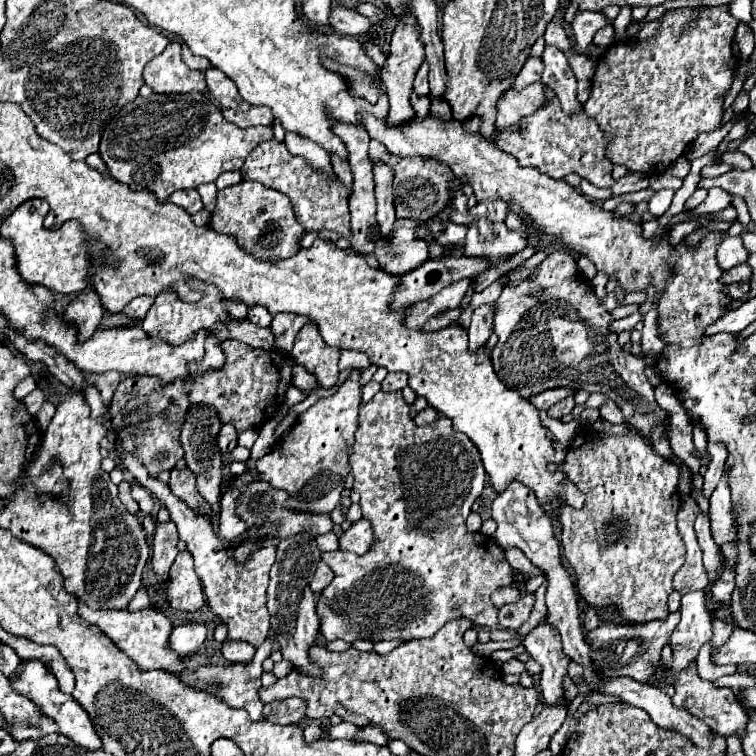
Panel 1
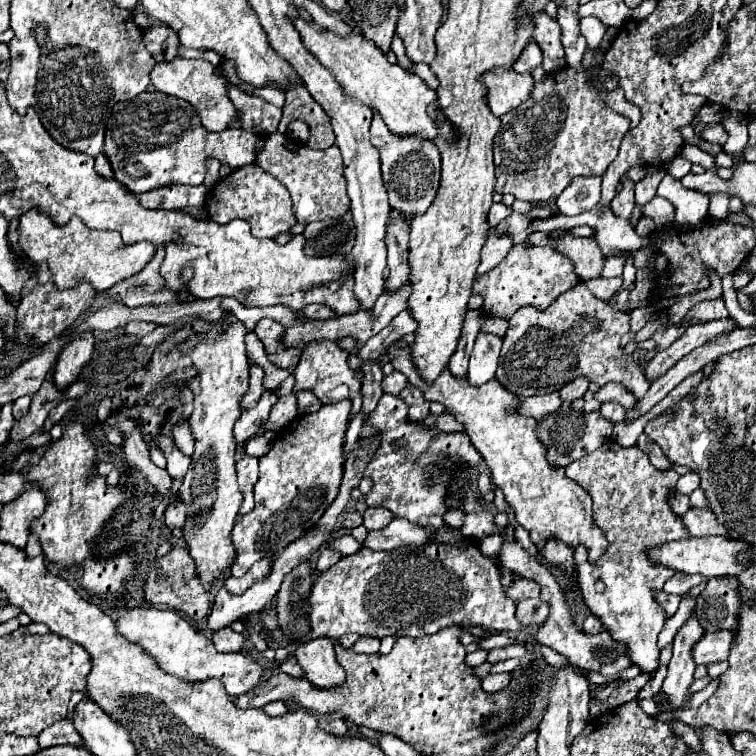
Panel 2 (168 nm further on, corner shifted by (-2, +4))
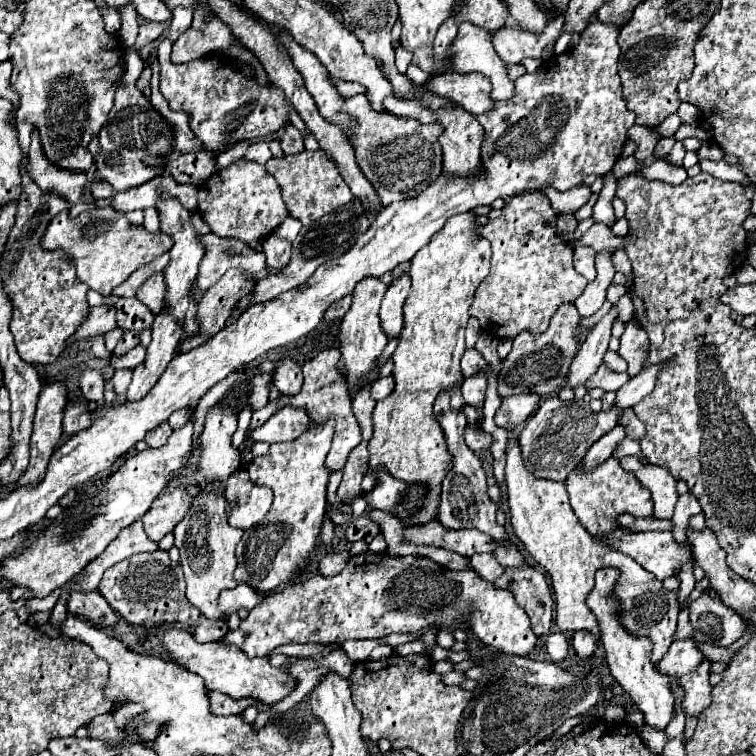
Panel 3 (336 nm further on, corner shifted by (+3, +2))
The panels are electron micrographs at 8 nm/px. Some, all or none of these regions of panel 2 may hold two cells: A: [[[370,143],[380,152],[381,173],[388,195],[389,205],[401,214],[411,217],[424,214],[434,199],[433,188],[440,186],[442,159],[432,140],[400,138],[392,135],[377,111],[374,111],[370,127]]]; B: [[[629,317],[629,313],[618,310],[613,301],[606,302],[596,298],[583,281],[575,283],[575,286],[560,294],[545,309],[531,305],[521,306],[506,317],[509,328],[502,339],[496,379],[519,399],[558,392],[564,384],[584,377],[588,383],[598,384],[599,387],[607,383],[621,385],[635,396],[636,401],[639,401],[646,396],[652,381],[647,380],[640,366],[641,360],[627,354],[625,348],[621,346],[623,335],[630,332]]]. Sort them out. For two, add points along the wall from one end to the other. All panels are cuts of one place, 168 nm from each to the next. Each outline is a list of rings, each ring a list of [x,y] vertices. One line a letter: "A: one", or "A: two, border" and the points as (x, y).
A: one
B: one

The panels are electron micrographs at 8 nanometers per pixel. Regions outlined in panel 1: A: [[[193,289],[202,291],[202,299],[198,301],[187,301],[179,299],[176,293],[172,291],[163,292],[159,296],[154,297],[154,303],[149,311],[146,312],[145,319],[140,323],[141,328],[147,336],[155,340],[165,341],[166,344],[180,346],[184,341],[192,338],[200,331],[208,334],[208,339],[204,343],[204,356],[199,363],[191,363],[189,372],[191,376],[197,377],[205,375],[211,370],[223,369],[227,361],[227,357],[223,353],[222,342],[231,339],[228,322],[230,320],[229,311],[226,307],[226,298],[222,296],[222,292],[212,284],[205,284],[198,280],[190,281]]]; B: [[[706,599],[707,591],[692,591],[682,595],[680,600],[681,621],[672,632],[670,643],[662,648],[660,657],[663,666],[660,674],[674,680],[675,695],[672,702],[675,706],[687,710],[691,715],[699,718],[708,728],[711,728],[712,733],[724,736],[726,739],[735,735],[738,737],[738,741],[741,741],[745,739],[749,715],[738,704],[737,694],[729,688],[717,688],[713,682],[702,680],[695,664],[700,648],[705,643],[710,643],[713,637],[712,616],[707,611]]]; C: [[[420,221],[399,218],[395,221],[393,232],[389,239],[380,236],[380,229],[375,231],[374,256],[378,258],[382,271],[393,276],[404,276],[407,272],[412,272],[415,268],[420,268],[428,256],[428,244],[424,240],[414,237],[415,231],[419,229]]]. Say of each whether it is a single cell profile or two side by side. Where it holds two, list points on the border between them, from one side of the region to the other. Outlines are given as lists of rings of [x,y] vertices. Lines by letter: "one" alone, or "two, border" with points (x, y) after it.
A: one
B: two, border (670, 643), (672, 659), (669, 668), (673, 672), (684, 669), (694, 661)
C: one

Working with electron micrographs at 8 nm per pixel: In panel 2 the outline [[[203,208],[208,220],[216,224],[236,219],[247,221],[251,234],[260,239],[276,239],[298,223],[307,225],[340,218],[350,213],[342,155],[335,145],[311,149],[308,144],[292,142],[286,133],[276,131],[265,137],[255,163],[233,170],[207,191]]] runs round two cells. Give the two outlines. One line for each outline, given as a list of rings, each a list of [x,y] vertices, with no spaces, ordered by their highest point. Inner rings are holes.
[[[276,131],[265,137],[264,146],[256,153],[254,164],[287,188],[292,199],[293,213],[299,224],[336,219],[350,213],[342,155],[335,145],[311,149],[308,144],[292,142],[286,133]]]
[[[254,163],[233,170],[227,178],[220,178],[218,184],[207,191],[203,208],[207,211],[208,220],[216,224],[223,225],[236,219],[247,221],[251,234],[260,239],[276,239],[298,224],[287,188]]]

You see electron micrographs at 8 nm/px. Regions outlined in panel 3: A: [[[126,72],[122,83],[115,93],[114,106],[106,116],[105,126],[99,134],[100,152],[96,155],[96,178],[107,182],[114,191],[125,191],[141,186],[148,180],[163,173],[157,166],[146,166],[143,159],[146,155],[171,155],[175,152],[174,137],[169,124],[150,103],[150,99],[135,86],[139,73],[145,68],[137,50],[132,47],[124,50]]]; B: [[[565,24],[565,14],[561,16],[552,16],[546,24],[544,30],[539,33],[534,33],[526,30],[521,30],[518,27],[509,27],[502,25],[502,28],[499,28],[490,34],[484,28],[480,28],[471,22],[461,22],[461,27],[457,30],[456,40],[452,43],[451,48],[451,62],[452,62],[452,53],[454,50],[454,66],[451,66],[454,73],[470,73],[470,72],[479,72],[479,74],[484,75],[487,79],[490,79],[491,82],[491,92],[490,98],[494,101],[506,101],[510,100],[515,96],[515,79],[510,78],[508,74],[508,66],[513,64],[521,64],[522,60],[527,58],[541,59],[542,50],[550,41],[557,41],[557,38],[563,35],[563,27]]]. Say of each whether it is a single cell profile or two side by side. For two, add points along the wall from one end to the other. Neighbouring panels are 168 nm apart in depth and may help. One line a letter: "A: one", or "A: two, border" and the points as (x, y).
A: one
B: two, border (491, 35), (495, 52), (508, 65)

